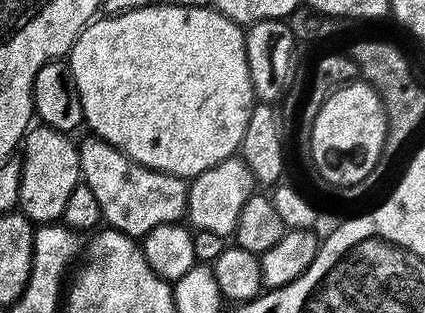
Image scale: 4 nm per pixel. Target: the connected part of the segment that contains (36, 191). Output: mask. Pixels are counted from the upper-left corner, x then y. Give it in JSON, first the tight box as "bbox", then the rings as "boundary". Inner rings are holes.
{"bbox":[19,125,82,225],"boundary":[[[36,125],[22,140],[24,159],[20,166],[19,210],[32,220],[33,224],[43,225],[63,220],[64,210],[70,201],[70,193],[82,182],[80,178],[80,153],[69,136],[52,127]]]}

